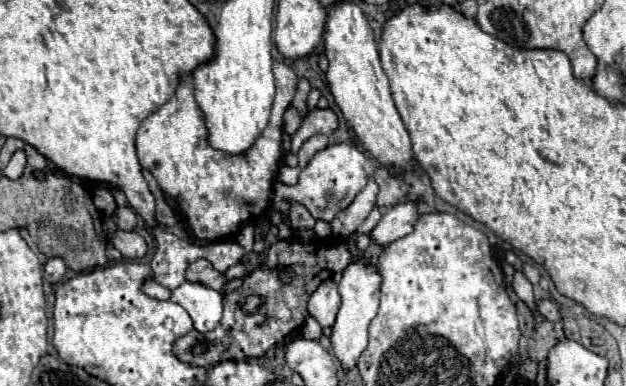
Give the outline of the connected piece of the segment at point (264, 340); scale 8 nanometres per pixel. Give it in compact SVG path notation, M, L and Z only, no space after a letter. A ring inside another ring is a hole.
M280 240L272 244L262 266L258 266L236 292L224 296L224 318L220 320L218 330L206 334L192 330L186 336L180 336L174 344L174 356L184 364L202 368L210 368L224 360L246 360L264 356L266 350L284 342L284 338L292 330L302 326L304 318L308 316L306 302L312 296L312 292L320 286L320 282L330 278L334 272L342 272L348 264L350 252L348 244L344 242L328 244L324 240L318 240L314 246L302 244L298 240ZM282 270L292 270L292 282L286 284L280 278ZM250 294L260 294L264 298L264 306L260 308L260 312L256 312L256 316L246 316L238 308L242 296Z

